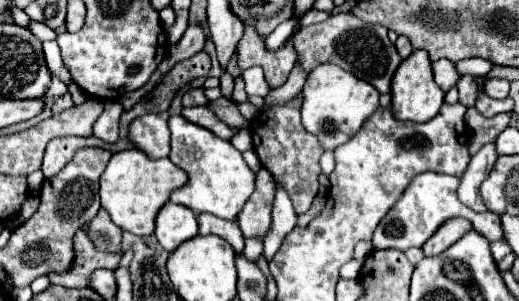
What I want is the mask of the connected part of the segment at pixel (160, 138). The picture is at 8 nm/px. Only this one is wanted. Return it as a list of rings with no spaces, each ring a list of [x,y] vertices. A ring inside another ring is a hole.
[[[146,113],[130,125],[130,139],[150,159],[168,157],[170,153],[168,117],[168,113]]]

